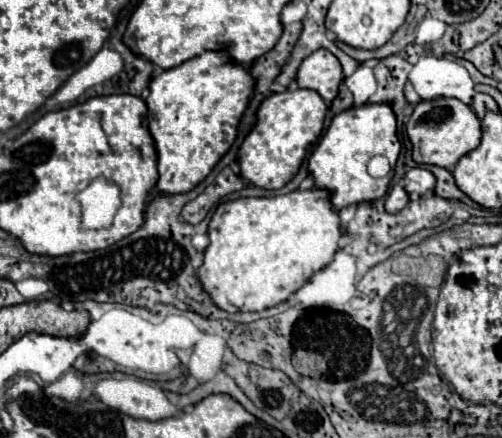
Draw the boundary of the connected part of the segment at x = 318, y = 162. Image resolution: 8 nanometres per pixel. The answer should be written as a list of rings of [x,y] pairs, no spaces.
[[[364,104],[360,108],[350,108],[334,116],[330,128],[314,148],[308,160],[308,174],[314,178],[314,188],[330,190],[332,210],[342,210],[352,204],[376,202],[380,200],[392,180],[392,172],[384,178],[372,178],[366,164],[372,156],[386,156],[394,168],[400,154],[400,142],[396,138],[396,116],[388,104]]]

